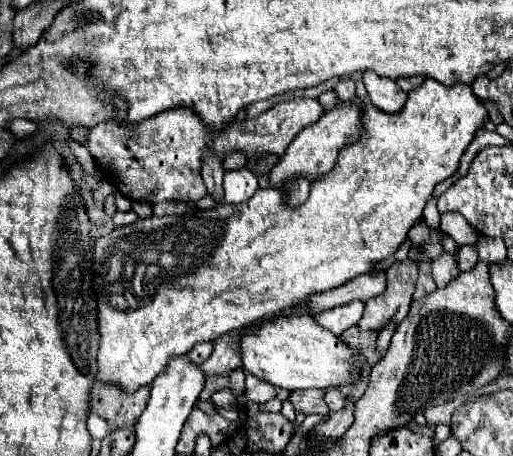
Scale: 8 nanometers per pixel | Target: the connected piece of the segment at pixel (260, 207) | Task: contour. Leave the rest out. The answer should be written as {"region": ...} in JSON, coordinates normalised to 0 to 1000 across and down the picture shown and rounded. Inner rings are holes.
{"region":[[[834,169],[815,195],[803,195],[795,204],[791,230],[776,248],[745,248],[721,221],[710,221],[702,305],[674,318],[674,322],[667,322],[647,375],[635,388],[616,393],[608,401],[604,432],[581,458],[565,458],[561,450],[554,450],[550,445],[550,423],[542,414],[526,410],[526,414],[503,414],[483,441],[472,441],[472,445],[456,445],[456,450],[437,445],[437,450],[421,450],[421,458],[413,454],[413,458],[366,463],[366,467],[351,467],[351,471],[269,480],[269,485],[261,485],[253,493],[222,502],[207,520],[195,520],[183,533],[183,594],[187,594],[183,621],[191,621],[191,625],[183,625],[183,634],[187,634],[187,651],[191,651],[191,721],[195,721],[195,735],[199,735],[195,765],[191,765],[191,822],[187,822],[187,831],[234,840],[242,857],[261,862],[265,853],[296,840],[304,822],[324,814],[331,783],[363,779],[382,752],[417,748],[437,730],[448,730],[456,721],[472,721],[472,717],[480,717],[480,713],[487,713],[487,708],[495,708],[495,704],[503,704],[511,695],[530,695],[530,691],[538,691],[546,682],[561,682],[561,678],[569,678],[577,669],[600,664],[604,651],[616,647],[616,643],[643,638],[651,629],[663,629],[663,625],[678,621],[682,612],[690,612],[698,603],[721,599],[737,572],[760,564],[791,529],[795,502],[823,480],[823,463],[827,463],[830,441],[842,428],[846,410],[858,397],[873,393],[893,371],[901,336],[908,331],[908,322],[928,300],[928,287],[940,283],[951,261],[955,257],[951,257],[947,235],[928,217],[916,186],[897,182],[897,186],[885,186],[885,191],[869,191],[869,186],[862,186],[862,182]]]}

